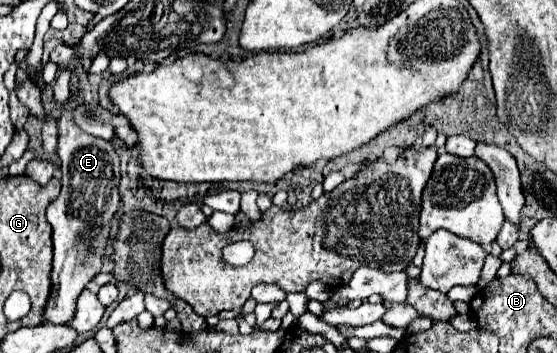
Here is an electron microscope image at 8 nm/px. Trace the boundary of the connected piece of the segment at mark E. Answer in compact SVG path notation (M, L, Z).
M68 99L58 121L58 157L62 169L62 191L46 207L46 219L52 225L54 261L50 283L52 291L44 307L44 323L66 325L76 313L76 299L80 291L100 273L104 261L106 241L110 237L110 223L120 207L120 159L110 141L96 139L84 133L72 119L80 99Z

